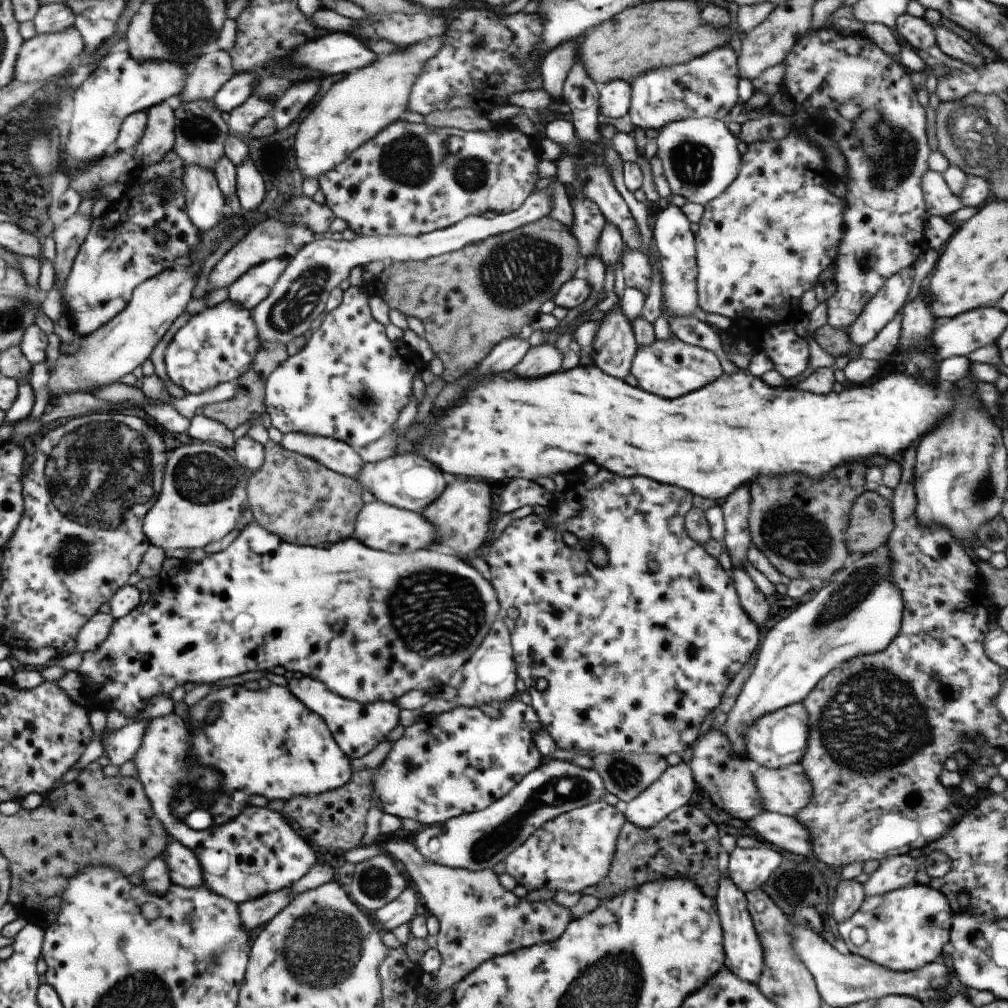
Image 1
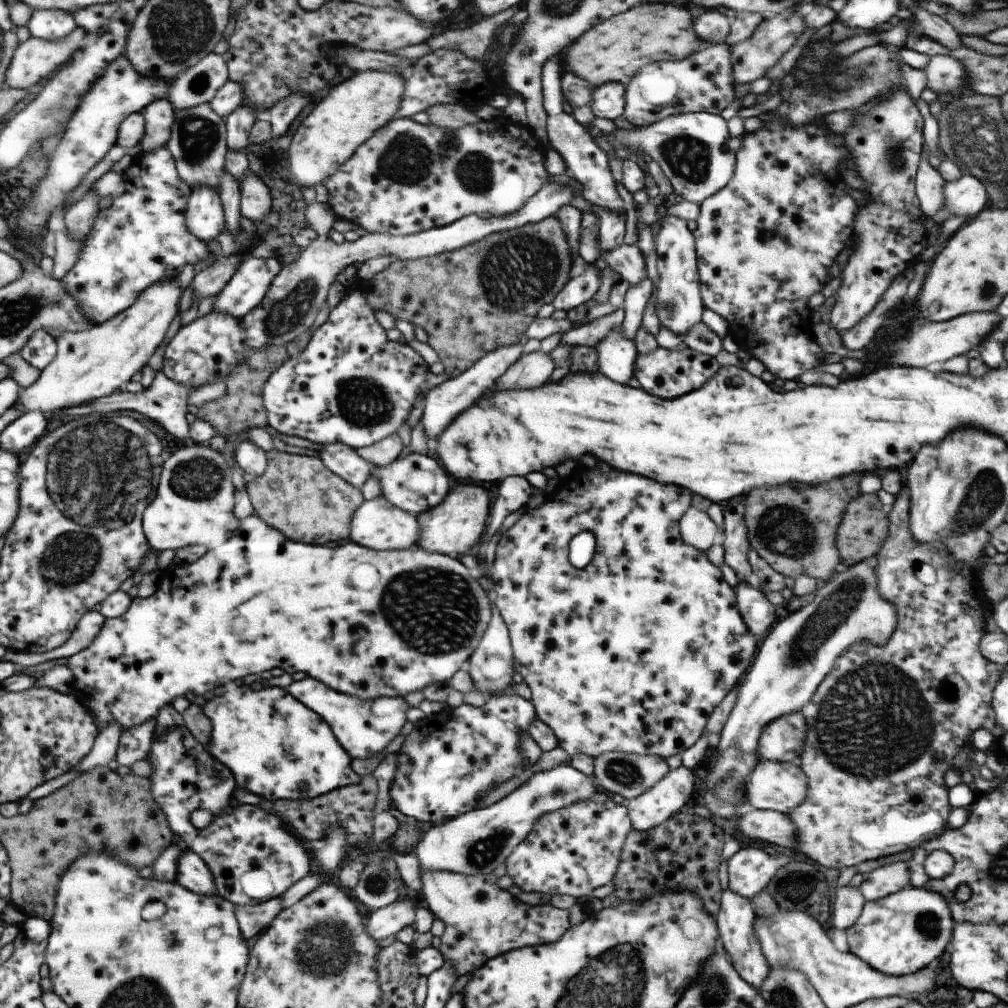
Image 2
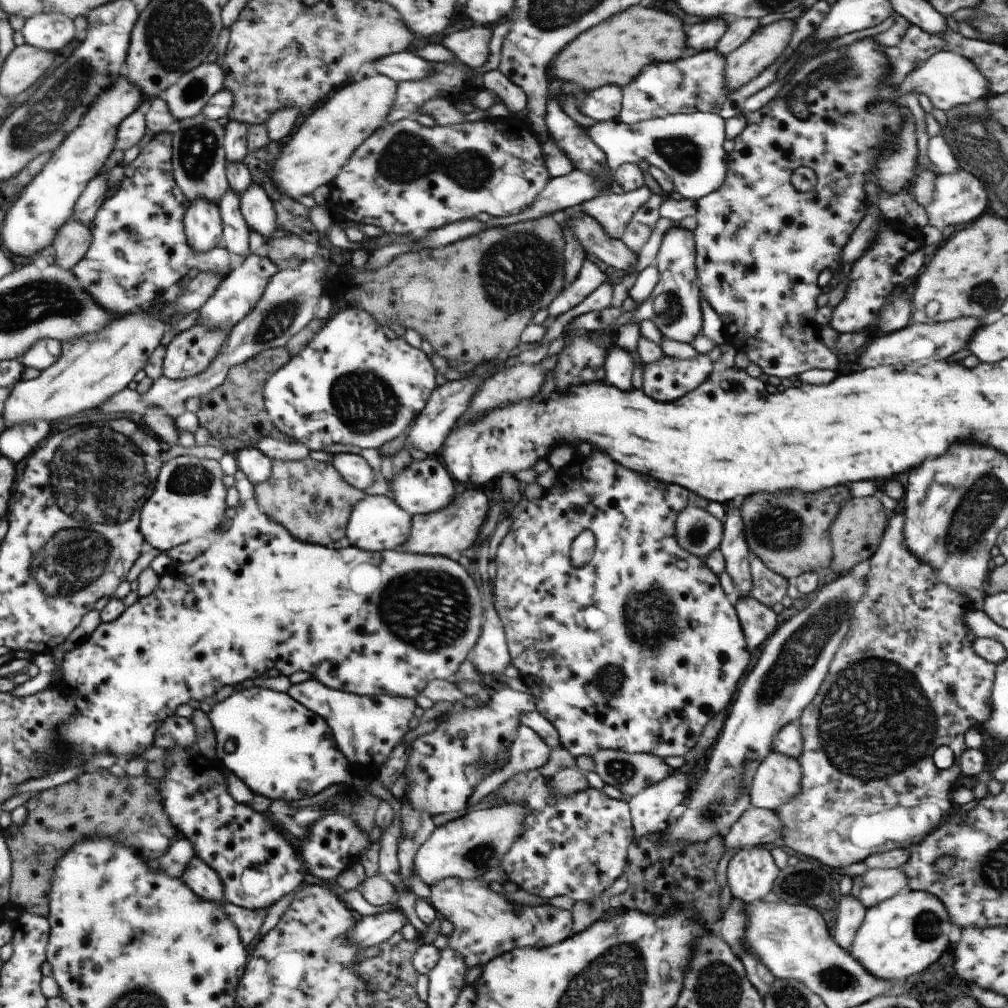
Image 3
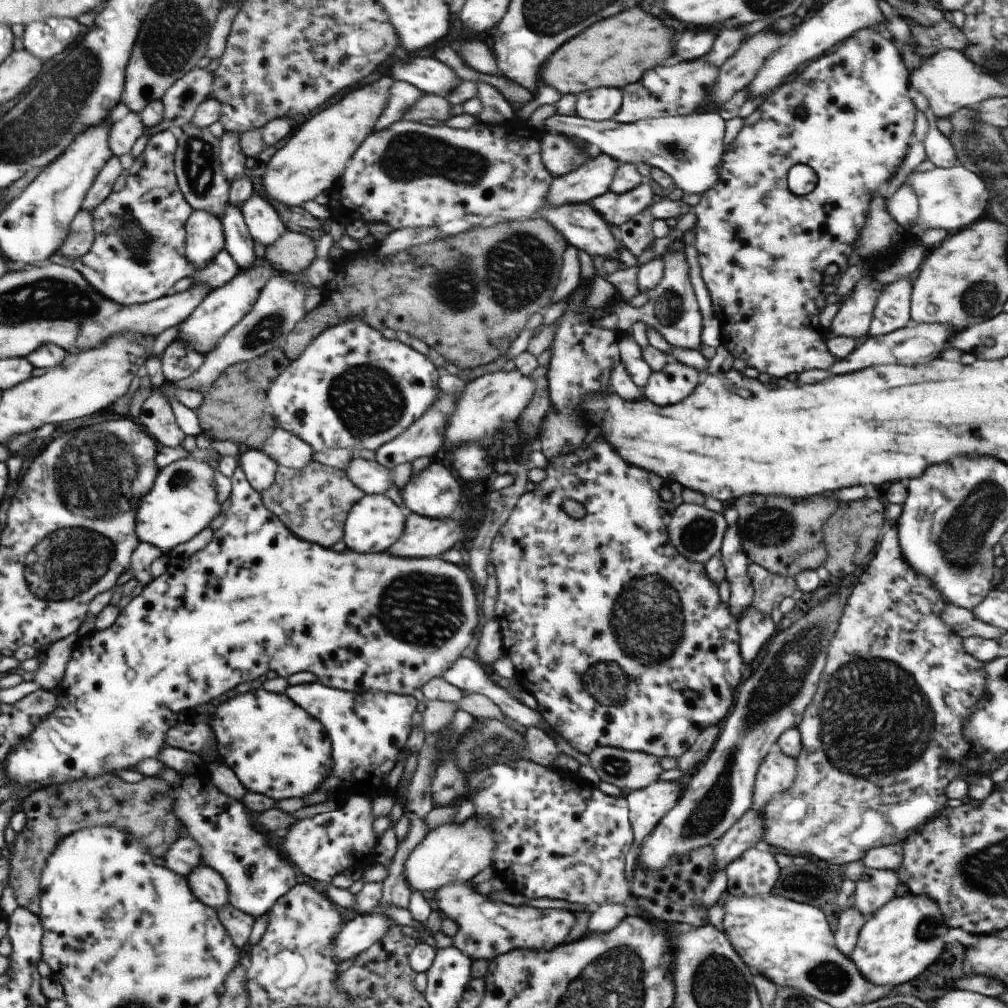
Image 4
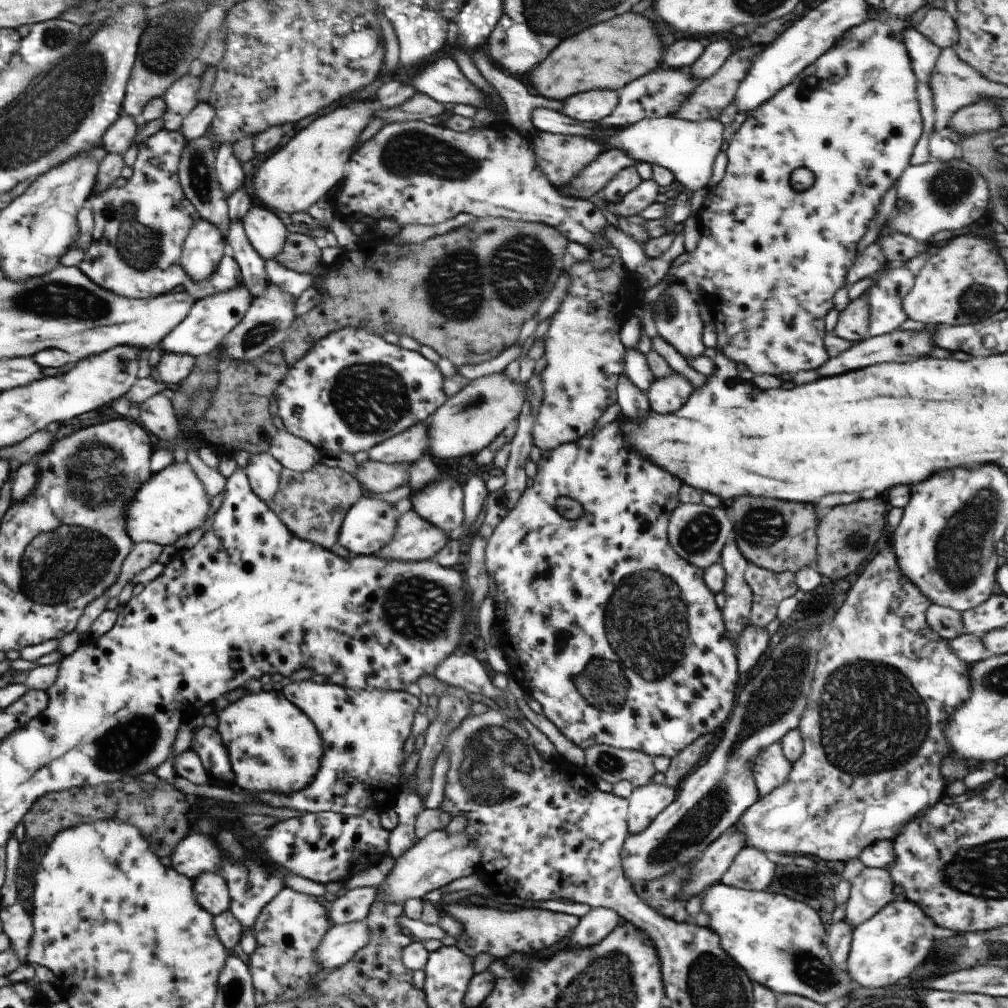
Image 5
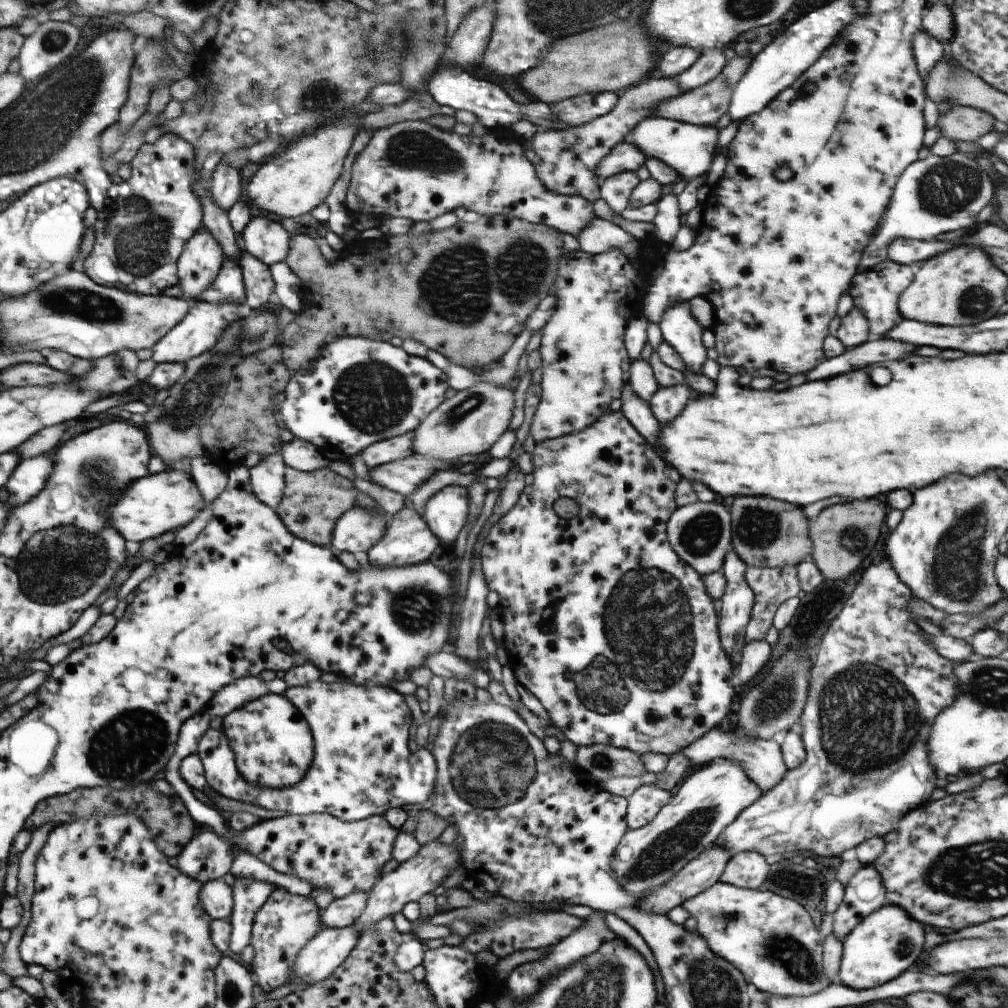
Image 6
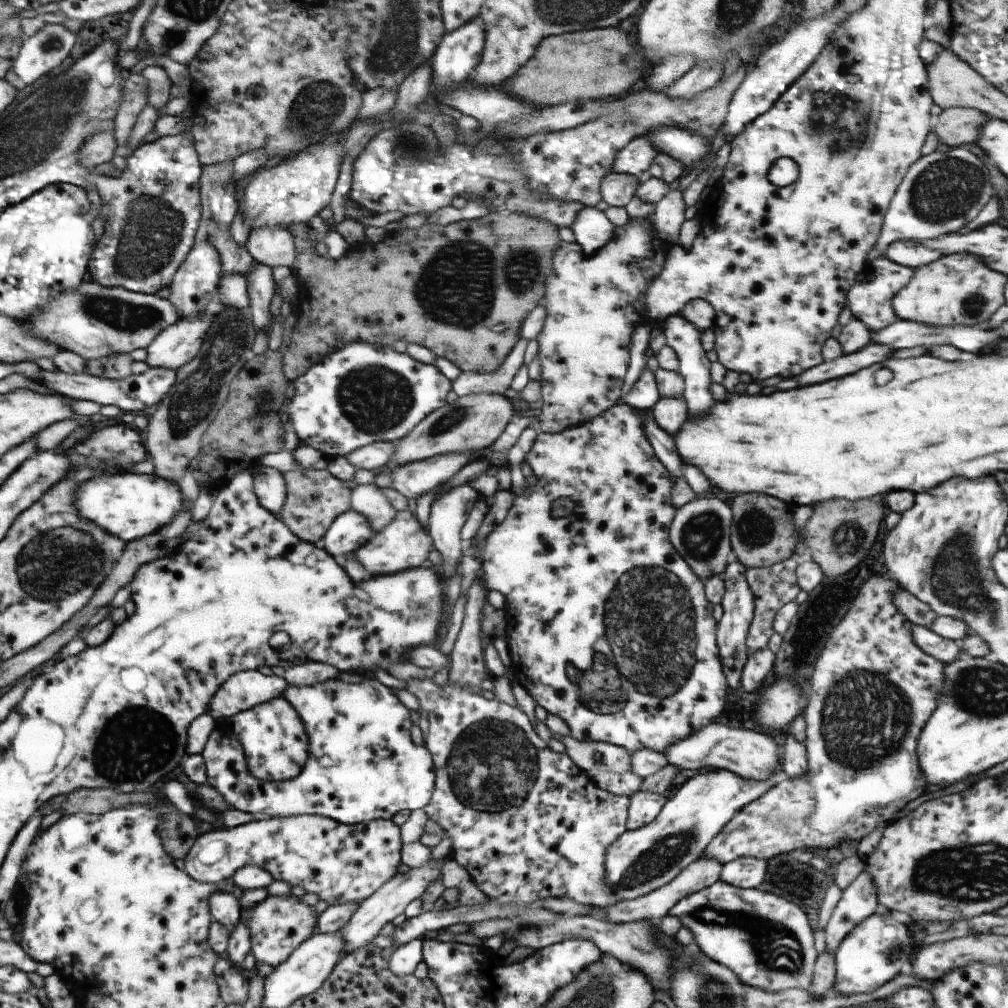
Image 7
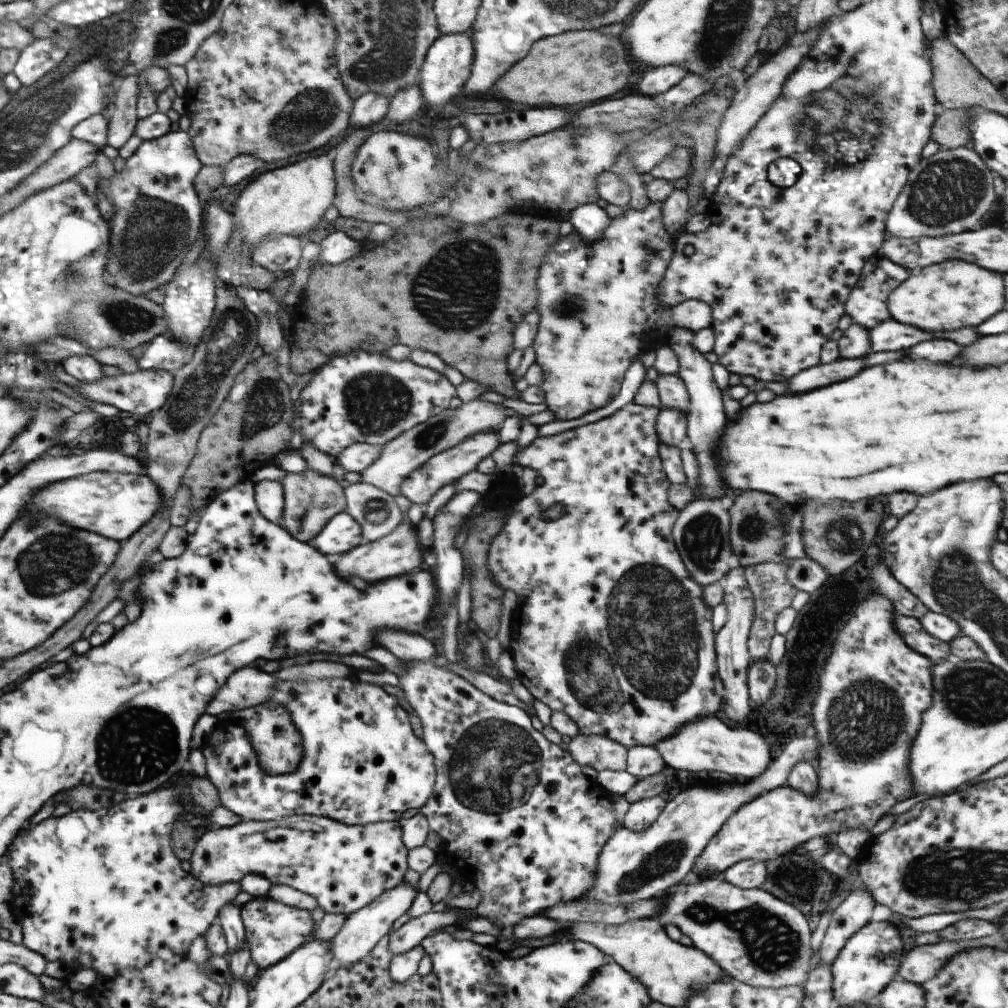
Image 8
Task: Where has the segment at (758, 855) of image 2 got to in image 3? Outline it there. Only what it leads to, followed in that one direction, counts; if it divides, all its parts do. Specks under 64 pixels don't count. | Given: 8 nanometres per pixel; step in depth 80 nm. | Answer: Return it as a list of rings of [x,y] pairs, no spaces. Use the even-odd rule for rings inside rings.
[[[769,847],[740,848],[726,867],[726,884],[730,896],[744,904],[765,899],[770,895],[777,872]]]

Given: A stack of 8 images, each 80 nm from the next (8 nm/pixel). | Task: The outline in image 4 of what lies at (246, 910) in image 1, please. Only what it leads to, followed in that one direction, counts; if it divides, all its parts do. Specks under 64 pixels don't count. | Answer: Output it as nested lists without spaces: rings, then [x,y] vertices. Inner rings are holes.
[[[228,902],[217,908],[216,915],[235,946],[239,949],[245,946],[248,942],[254,918],[250,914],[237,910]]]

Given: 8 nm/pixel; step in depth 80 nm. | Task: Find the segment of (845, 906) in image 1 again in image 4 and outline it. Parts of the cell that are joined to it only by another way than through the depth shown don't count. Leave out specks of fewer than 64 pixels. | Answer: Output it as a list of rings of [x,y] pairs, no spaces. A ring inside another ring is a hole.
[[[852,906],[844,908],[837,915],[837,925],[832,933],[834,945],[847,957],[855,946],[860,926],[863,926],[867,918]]]

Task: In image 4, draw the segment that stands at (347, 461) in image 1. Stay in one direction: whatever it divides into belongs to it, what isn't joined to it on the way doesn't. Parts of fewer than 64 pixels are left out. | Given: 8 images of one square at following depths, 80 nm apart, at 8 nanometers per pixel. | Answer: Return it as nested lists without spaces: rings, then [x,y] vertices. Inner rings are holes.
[[[356,454],[349,459],[344,471],[346,477],[364,494],[384,494],[389,482],[395,482],[392,471],[384,469],[375,460],[368,461]]]

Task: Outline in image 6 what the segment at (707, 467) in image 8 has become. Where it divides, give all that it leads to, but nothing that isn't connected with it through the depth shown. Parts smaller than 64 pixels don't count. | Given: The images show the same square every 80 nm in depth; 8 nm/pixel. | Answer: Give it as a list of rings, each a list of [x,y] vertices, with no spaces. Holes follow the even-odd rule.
[[[687,301],[673,303],[661,313],[657,322],[662,340],[671,345],[681,360],[696,373],[705,362],[705,350],[701,342],[702,326],[690,313]]]

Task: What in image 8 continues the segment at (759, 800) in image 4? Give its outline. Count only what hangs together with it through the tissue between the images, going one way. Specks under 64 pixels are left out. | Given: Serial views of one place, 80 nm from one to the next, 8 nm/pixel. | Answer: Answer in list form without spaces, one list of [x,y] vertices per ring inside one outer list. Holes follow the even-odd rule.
[[[705,716],[697,722],[689,722],[677,728],[671,736],[653,744],[654,750],[661,756],[667,770],[705,770],[705,772],[725,772],[729,778],[749,781],[759,777],[773,762],[767,742],[751,730],[745,728],[727,728],[715,716]]]

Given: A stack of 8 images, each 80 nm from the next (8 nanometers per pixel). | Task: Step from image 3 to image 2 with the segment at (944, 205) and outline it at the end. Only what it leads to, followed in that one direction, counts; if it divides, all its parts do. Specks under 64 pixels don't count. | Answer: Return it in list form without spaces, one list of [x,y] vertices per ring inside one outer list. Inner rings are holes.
[[[962,175],[956,181],[944,182],[943,198],[944,207],[931,217],[938,225],[953,214],[973,218],[989,202],[982,181],[971,175]]]

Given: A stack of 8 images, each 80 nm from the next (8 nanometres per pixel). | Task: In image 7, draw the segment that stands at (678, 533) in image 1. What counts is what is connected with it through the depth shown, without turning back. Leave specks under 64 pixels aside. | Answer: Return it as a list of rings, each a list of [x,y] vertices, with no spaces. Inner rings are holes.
[[[615,404],[590,421],[560,433],[536,433],[530,450],[524,454],[524,459],[537,481],[533,486],[524,488],[520,496],[512,500],[512,505],[503,521],[495,525],[484,538],[479,549],[481,579],[484,586],[489,591],[497,590],[503,595],[506,603],[501,610],[505,614],[504,638],[510,658],[511,674],[516,683],[530,694],[537,705],[545,712],[555,714],[567,725],[568,735],[571,738],[578,741],[609,743],[624,748],[628,753],[639,749],[662,752],[668,745],[687,738],[728,710],[727,694],[730,692],[718,655],[715,638],[716,622],[711,617],[712,604],[705,596],[704,583],[693,574],[689,565],[671,546],[668,539],[667,529],[676,511],[670,503],[675,478],[659,462],[643,434],[640,426],[640,411],[623,404]],[[557,498],[569,498],[575,504],[573,512],[567,518],[551,517],[549,513],[551,502]]]

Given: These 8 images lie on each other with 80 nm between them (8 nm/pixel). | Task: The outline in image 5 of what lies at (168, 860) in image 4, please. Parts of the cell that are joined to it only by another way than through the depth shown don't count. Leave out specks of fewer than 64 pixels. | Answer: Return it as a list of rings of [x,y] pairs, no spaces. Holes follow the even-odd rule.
[[[191,832],[178,840],[169,860],[175,872],[193,880],[199,873],[218,874],[222,856],[223,852],[213,838]]]

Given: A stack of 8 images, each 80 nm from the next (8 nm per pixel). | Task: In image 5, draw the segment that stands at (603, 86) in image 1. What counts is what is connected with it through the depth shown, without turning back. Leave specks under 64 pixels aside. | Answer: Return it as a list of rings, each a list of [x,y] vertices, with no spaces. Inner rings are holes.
[[[591,89],[574,94],[563,100],[560,110],[566,117],[579,122],[593,121],[596,123],[609,116],[617,106],[618,91],[611,89]]]

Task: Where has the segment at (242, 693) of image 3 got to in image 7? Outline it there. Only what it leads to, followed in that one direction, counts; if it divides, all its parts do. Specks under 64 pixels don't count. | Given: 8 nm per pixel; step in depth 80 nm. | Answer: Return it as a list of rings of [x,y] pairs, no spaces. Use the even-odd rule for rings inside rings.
[[[282,696],[270,698],[247,710],[231,715],[225,719],[224,726],[234,733],[234,737],[240,744],[247,770],[257,781],[271,780],[271,782],[277,782],[277,780],[291,780],[301,772],[301,768],[303,768],[303,764],[307,760],[307,736],[305,736],[305,729],[299,715]]]

